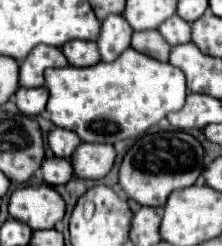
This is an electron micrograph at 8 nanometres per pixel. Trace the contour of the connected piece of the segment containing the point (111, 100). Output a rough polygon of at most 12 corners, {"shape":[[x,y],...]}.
{"shape":[[128,47],[44,71],[46,109],[82,141],[136,137],[178,111],[184,73]]}

